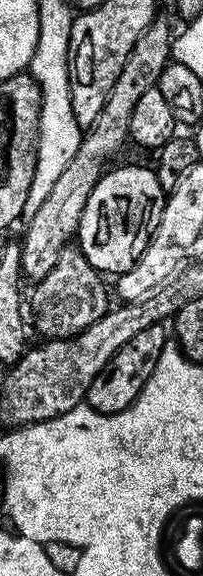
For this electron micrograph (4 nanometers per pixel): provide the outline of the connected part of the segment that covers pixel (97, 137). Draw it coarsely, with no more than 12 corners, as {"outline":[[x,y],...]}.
{"outline":[[163,16],[137,36],[77,156],[31,214],[22,277],[45,280],[172,61]]}

